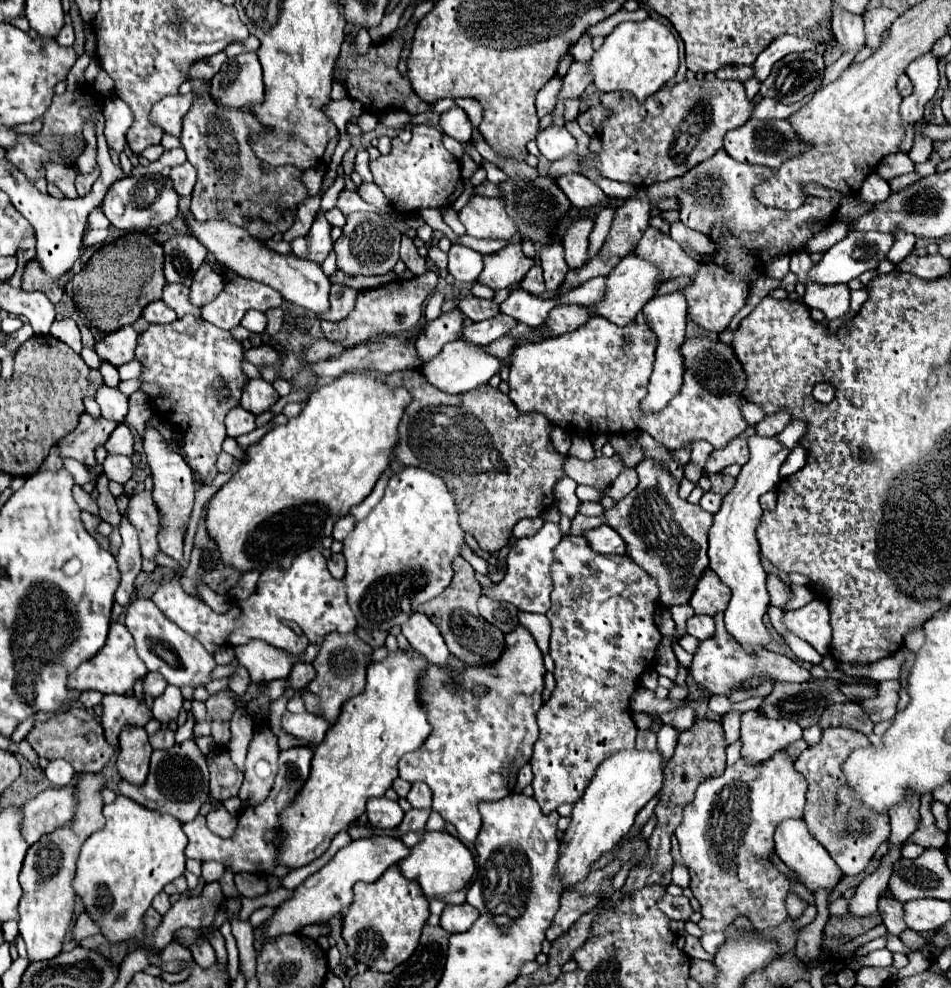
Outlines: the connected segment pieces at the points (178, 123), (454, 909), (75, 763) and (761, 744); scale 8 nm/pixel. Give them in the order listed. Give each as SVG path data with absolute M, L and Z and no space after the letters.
M172 95L158 101L150 111L150 123L158 125L164 133L180 137L182 133L182 117L188 113L194 95Z
M470 903L462 905L446 905L440 917L440 925L448 933L464 933L472 927L474 919L478 919L478 911Z
M72 707L64 713L52 715L48 721L38 721L32 727L32 731L26 735L26 741L40 757L66 759L76 769L76 773L102 771L102 767L114 755L114 747L106 741L102 725L84 707Z
M746 711L740 717L740 757L748 763L768 761L774 753L802 739L798 723L786 719L762 719L758 711Z

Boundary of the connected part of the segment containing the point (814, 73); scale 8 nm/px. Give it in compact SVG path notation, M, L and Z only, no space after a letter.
M816 51L790 53L786 57L782 57L778 63L774 63L768 79L760 85L760 93L762 93L762 97L770 97L782 105L790 105L790 103L796 103L796 101L804 99L806 95L814 93L822 85L822 77L824 77L824 57L820 53L816 53Z

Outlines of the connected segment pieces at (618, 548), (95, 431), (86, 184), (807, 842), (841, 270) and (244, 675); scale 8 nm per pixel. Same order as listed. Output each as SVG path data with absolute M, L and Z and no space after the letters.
M598 527L598 529L584 531L582 537L596 553L618 553L618 555L626 553L622 537L612 527Z
M88 413L82 415L80 425L64 435L60 441L56 441L56 447L60 449L60 457L72 457L84 465L94 465L94 451L96 447L104 445L110 433L116 429L118 423L110 423L106 419L94 421Z
M98 169L90 175L78 175L78 181L76 181L76 191L78 191L78 197L84 197L86 193L90 193L92 189L92 183L96 181L98 177Z
M786 819L782 821L778 827L776 827L776 835L774 835L774 841L776 841L776 853L780 857L782 863L786 863L786 867L790 867L800 883L810 891L810 893L816 893L818 889L826 889L826 891L832 891L836 887L836 883L842 879L842 871L840 867L832 861L832 857L828 855L826 849L820 847L820 843L816 839L810 837L808 829L804 827L806 823L802 819Z
M848 231L848 235L838 241L836 245L832 245L824 259L820 263L816 263L816 267L812 267L812 271L808 273L806 283L816 281L816 283L848 283L850 279L856 279L858 275L876 269L880 261L886 259L890 247L894 245L896 237L892 233L880 233L880 231Z
M238 667L238 671L230 677L230 689L238 695L244 695L246 693L246 687L250 683L250 677L248 677L248 671L244 667Z

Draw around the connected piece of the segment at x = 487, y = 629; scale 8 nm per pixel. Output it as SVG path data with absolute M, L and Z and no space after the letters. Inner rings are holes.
M456 557L452 561L454 577L452 583L438 595L436 599L424 603L418 607L420 613L424 613L442 633L446 647L452 655L462 659L468 665L490 665L498 659L498 655L504 651L504 633L498 631L498 627L486 623L478 615L478 597L480 597L480 583L474 577L472 565L464 557Z

